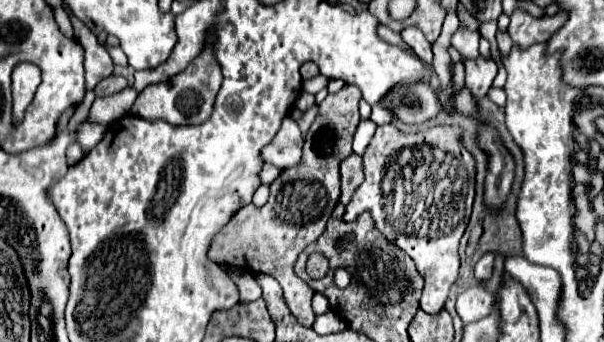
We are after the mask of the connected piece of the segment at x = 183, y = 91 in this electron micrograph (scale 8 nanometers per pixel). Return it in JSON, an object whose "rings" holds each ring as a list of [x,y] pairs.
{"rings":[[[204,47],[202,53],[176,77],[148,85],[144,91],[138,93],[138,99],[134,103],[134,113],[142,119],[160,119],[172,125],[200,125],[212,115],[212,105],[216,99],[216,93],[222,85],[222,71],[214,57],[214,47]]]}

